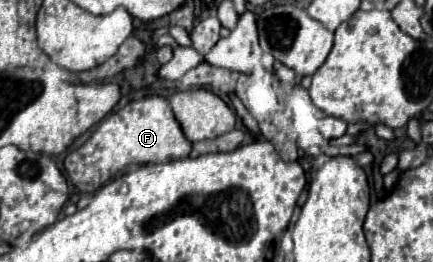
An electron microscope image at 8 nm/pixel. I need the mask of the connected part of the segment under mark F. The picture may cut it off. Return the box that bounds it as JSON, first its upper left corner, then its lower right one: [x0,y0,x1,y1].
[64,95,190,193]

